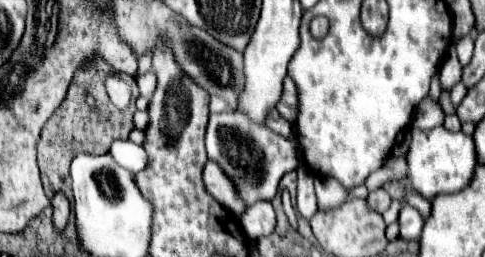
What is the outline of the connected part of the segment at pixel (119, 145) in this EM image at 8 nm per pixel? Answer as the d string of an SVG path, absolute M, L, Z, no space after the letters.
M117 140L113 142L109 154L115 158L115 162L131 172L141 172L147 166L147 152L143 146L131 142L131 140Z

